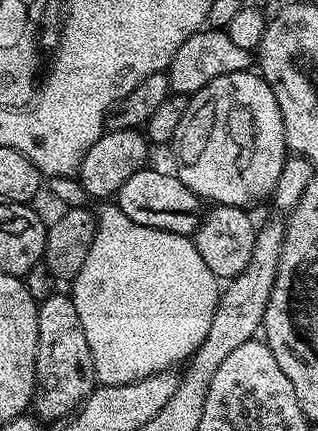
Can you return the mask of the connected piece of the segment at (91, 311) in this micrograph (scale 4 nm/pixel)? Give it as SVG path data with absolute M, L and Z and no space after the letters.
M110 207L109 236L99 234L95 237L76 280L71 284L75 314L79 314L98 381L136 384L144 381L144 376L165 372L172 364L186 361L201 344L217 309L219 277L209 269L209 261L202 249L191 241L189 236L139 226L139 222L131 222L123 210Z

